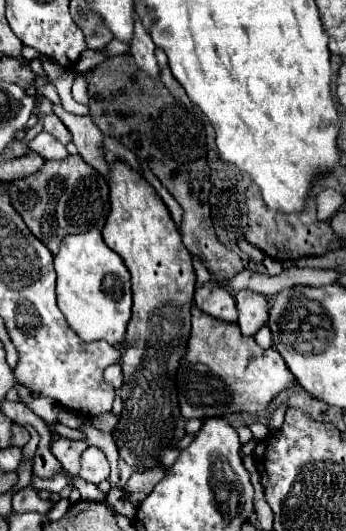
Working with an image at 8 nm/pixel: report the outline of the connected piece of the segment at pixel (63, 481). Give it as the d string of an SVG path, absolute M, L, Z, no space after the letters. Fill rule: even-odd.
M59 473L50 479L41 479L33 475L29 486L38 491L48 490L53 493L59 493L68 485L72 485L71 479L64 474Z

